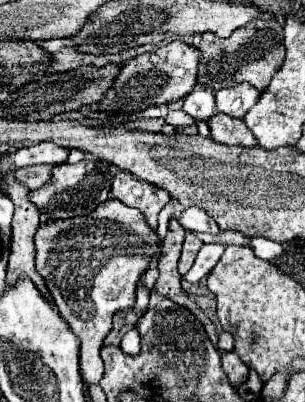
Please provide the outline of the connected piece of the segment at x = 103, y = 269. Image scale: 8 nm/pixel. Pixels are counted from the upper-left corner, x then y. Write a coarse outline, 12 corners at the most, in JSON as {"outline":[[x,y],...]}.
{"outline":[[139,209],[41,223],[37,273],[83,381],[163,255]]}

